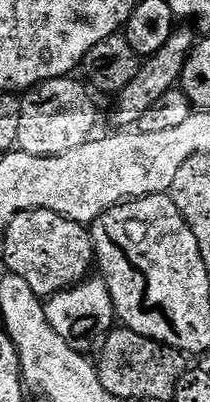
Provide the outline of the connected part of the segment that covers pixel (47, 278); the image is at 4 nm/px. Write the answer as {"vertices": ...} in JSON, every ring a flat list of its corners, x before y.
{"vertices":[[66,219,54,221,54,225,47,226,42,233,35,234,26,243,25,250,17,261,16,272,25,277,27,283,31,283,31,291,35,291,42,299,48,299,49,296,52,298,58,291,76,286,80,282,77,280,95,265,94,244,90,230,79,222]]}

